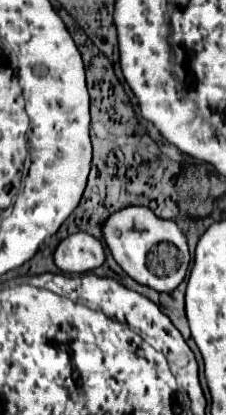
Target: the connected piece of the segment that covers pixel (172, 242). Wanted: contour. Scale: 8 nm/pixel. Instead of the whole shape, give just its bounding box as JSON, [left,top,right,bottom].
[103,207,191,293]

